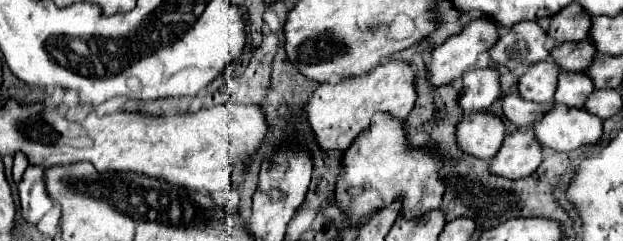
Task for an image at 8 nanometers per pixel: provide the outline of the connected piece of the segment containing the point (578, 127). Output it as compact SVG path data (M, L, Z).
M555 104L543 120L533 124L535 136L545 148L571 152L579 146L597 144L603 136L603 120L585 108Z

